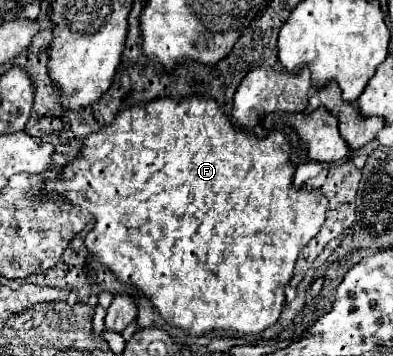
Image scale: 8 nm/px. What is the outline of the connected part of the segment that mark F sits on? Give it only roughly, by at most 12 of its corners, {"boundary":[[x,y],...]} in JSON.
{"boundary":[[208,98],[122,110],[62,196],[190,336],[278,322],[328,200]]}

